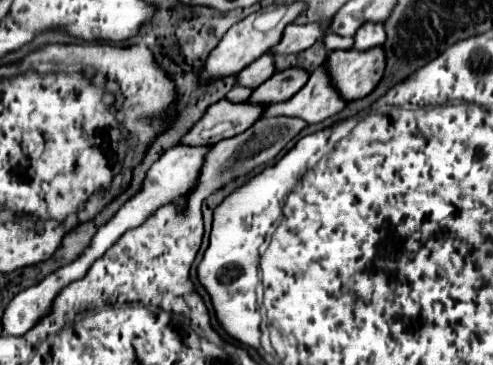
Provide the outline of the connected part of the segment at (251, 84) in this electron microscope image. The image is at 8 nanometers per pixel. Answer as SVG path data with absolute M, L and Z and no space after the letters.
M262 55L254 63L250 63L244 71L236 75L236 85L256 89L262 85L266 79L270 79L274 73L274 59L268 59L268 55Z

